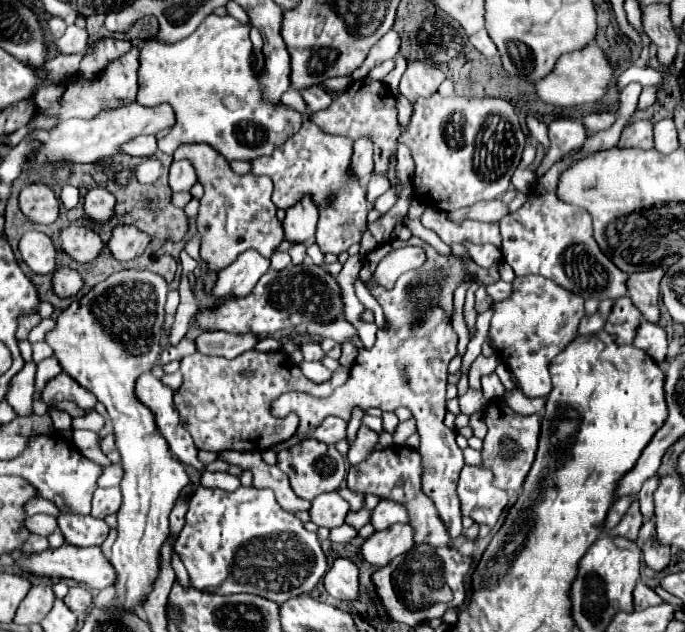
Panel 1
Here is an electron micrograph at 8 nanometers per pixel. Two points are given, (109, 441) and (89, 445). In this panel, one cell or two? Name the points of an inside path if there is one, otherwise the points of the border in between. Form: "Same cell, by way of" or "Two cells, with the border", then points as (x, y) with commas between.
Two cells, with the border (100, 438), (101, 451), (103, 451), (103, 453), (112, 461), (112, 463)

